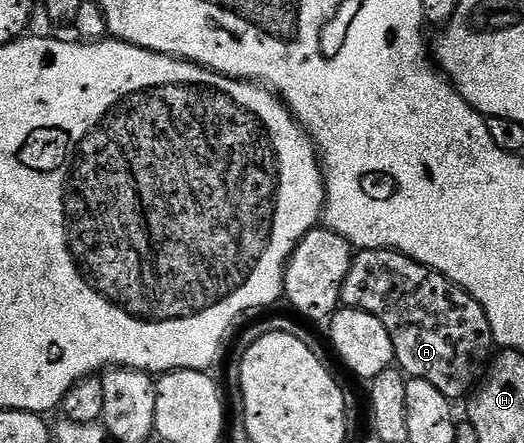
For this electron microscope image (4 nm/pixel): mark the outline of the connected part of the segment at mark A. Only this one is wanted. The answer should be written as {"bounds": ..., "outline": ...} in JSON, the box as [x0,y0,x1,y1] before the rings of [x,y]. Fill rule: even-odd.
{"bounds":[340,250,495,400],"outline":[[[363,250],[354,253],[351,268],[343,280],[340,305],[351,310],[362,310],[381,321],[389,329],[396,365],[409,378],[435,384],[435,388],[439,388],[439,392],[443,392],[443,396],[450,400],[464,399],[478,385],[495,350],[491,324],[484,308],[462,286],[456,286],[438,270],[432,270],[397,250]]]}

